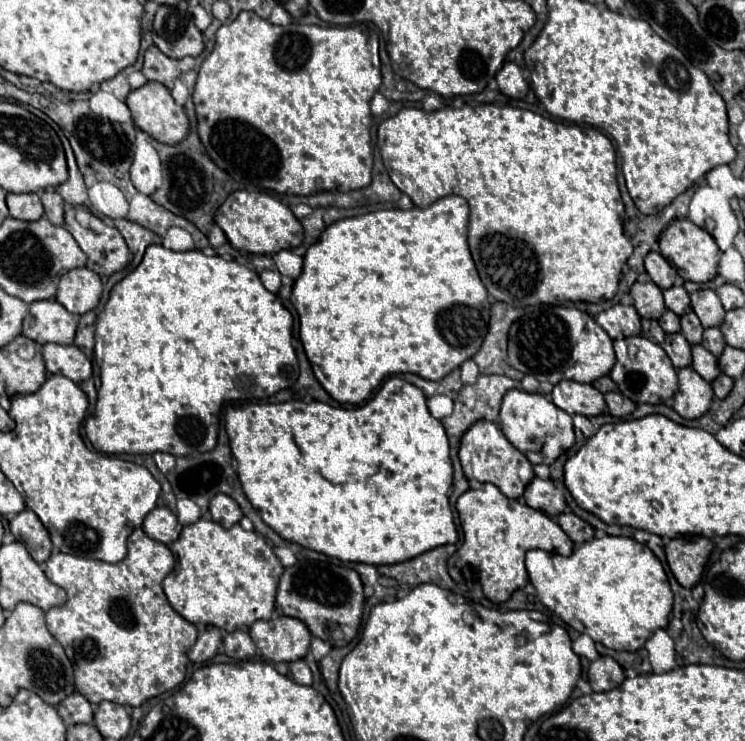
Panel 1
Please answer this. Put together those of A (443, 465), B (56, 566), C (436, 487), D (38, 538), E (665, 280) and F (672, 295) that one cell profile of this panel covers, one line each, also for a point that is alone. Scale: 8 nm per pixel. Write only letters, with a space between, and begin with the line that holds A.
A C
B
D
E
F

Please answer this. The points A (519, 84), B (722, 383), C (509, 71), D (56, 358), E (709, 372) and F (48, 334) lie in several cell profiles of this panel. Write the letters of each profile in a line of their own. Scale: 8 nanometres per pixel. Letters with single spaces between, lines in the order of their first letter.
A C
B
D
E
F

